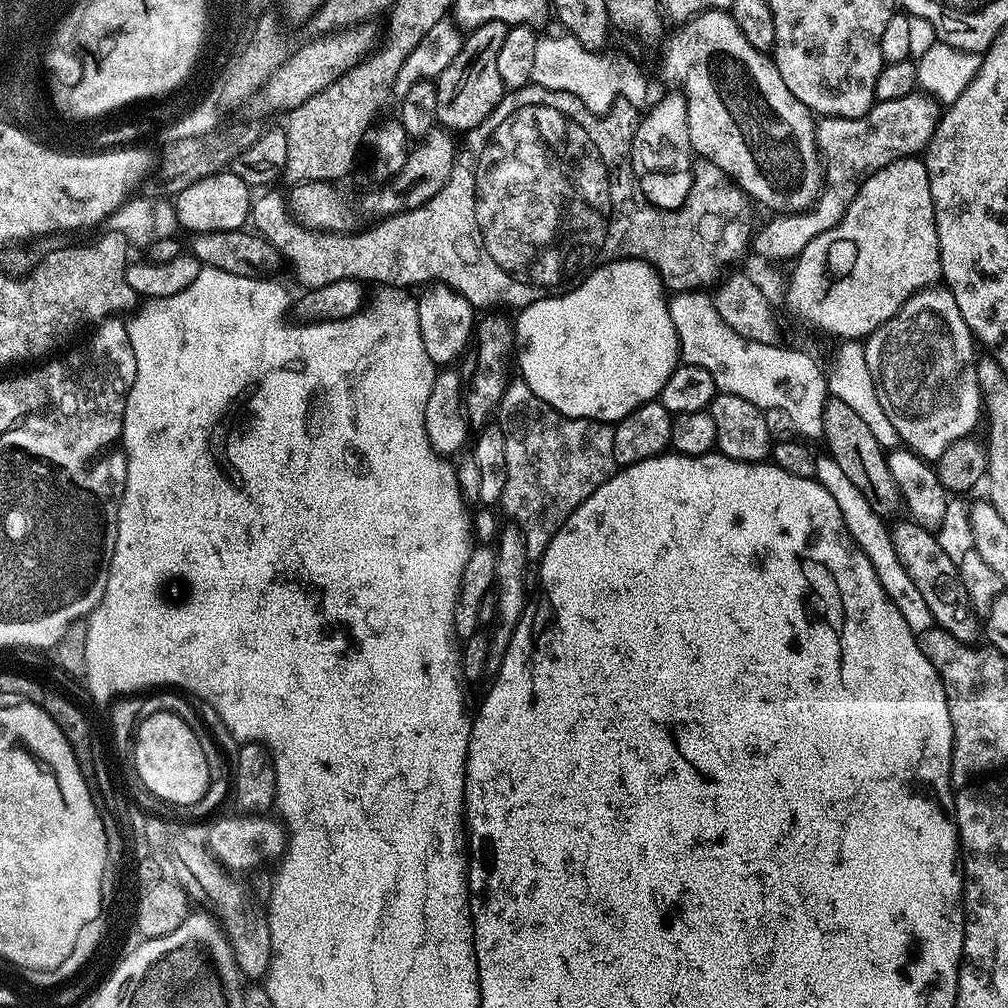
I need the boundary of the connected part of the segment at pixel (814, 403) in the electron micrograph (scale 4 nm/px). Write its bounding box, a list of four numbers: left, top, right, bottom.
[668,290,830,441]

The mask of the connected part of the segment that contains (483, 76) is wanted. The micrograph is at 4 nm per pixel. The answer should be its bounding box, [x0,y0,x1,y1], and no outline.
[434,22,509,134]

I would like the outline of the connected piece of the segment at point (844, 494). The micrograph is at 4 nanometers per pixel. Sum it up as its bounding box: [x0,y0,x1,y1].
[814,454,934,632]

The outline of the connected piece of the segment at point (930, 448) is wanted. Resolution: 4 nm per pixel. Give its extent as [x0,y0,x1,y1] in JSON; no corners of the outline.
[863,286,982,462]

